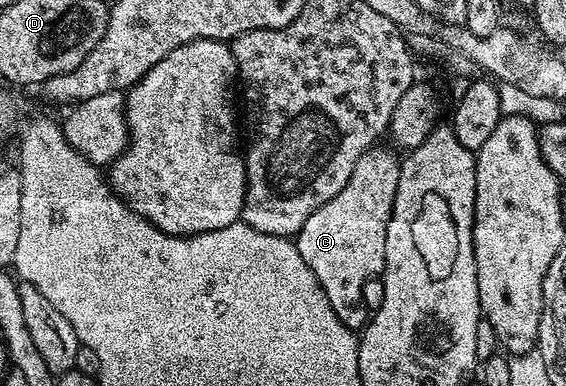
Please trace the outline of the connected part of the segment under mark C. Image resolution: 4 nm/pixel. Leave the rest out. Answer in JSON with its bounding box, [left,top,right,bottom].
[296,144,402,332]

